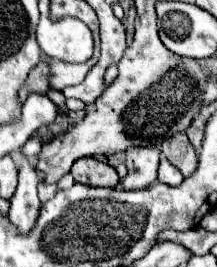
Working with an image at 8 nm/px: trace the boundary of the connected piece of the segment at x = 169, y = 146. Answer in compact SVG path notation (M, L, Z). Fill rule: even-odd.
M180 133L180 135L164 141L162 151L164 151L164 157L174 167L178 167L184 177L190 177L196 171L196 167L198 167L198 155L196 155L194 147L190 145L186 133Z

